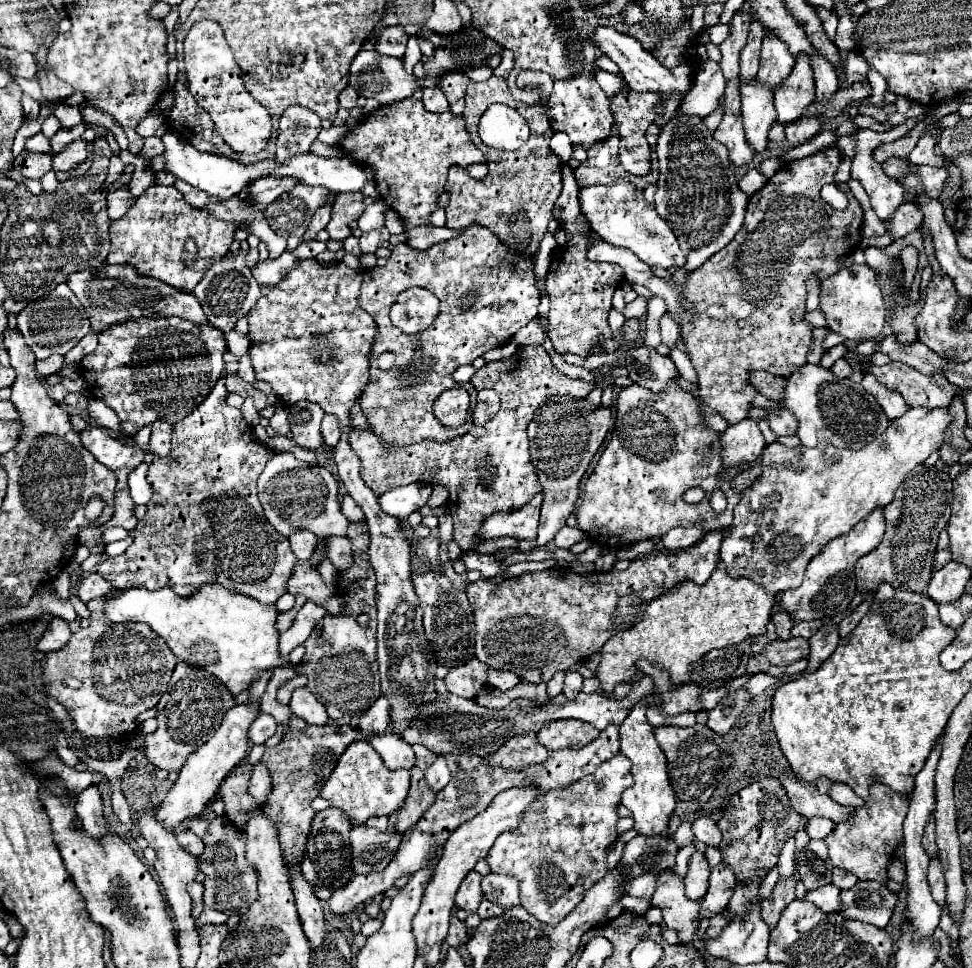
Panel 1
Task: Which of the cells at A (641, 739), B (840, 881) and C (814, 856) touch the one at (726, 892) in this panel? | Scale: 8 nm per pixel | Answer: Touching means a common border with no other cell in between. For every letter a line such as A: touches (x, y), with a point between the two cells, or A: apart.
A: apart
B: apart
C: apart

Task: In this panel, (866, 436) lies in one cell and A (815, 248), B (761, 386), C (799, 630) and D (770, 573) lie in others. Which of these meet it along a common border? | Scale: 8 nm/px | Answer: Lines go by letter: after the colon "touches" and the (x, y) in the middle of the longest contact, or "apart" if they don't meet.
A: touches (795, 369)
B: touches (784, 389)
C: apart
D: touches (845, 447)

